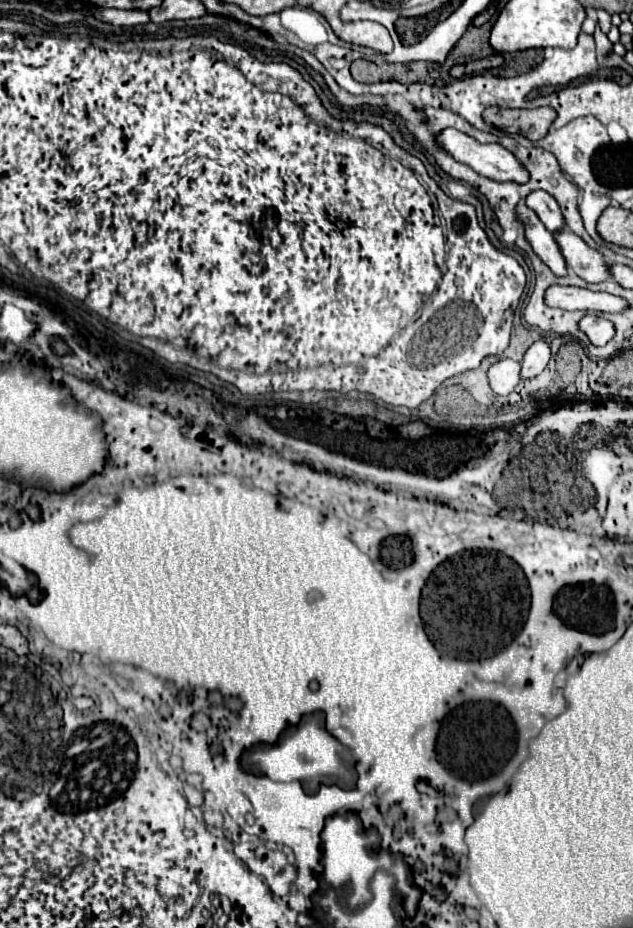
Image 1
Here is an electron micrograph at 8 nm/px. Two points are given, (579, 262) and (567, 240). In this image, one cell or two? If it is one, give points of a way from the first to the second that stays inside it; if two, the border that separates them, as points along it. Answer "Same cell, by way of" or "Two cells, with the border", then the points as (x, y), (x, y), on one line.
Same cell, by way of (576, 251)

